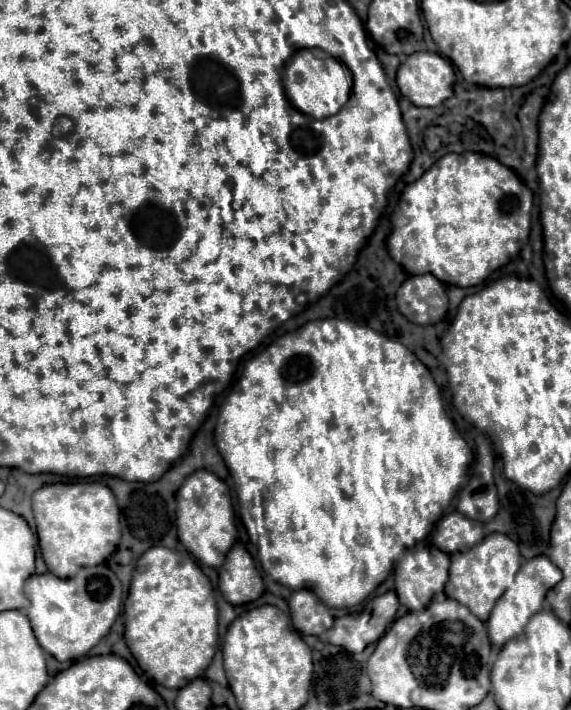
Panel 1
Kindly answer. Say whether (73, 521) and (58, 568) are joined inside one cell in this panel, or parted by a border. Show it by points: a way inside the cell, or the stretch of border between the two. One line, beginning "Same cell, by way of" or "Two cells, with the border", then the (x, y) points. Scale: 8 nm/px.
Same cell, by way of (74, 544), (59, 568)

